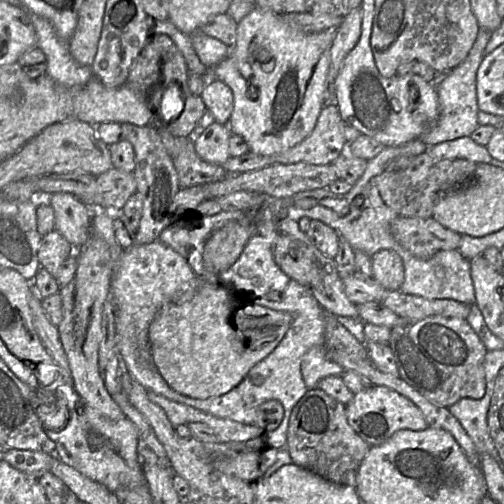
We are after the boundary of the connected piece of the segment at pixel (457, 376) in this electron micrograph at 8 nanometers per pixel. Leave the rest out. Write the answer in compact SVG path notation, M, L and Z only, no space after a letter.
M440 315L419 320L402 319L390 330L388 345L397 364L398 376L427 400L449 408L462 398L484 396L484 359L488 350L465 319Z

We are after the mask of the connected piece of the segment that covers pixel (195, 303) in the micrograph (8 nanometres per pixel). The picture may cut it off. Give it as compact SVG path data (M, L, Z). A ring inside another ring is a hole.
M203 284L194 297L182 304L162 307L149 328L153 365L176 392L197 399L226 394L235 388L258 362L279 344L292 323L292 315L253 304L226 287Z

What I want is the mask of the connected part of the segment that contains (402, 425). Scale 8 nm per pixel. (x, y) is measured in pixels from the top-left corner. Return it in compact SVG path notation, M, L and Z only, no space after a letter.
M369 386L367 389L354 394L353 399L346 404L346 415L349 425L370 446L385 443L399 430L422 431L429 427L421 410L410 400L397 392L380 386Z

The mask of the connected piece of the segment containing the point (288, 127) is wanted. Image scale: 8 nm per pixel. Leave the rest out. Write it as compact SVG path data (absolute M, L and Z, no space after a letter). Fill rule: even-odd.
M257 6L237 23L235 44L230 47L228 56L213 68L212 76L227 84L233 93L234 107L229 129L246 141L249 151L273 155L297 145L312 132L321 110L331 99L328 71L335 35L336 29L309 32L292 28L281 19L280 14ZM239 63L250 64L253 73L250 81L239 72Z

